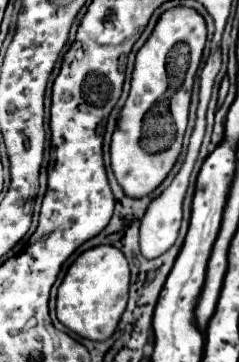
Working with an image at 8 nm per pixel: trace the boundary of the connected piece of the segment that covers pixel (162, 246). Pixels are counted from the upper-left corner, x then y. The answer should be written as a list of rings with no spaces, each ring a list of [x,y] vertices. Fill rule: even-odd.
[[[168,186],[150,202],[140,222],[140,252],[144,258],[158,258],[176,242],[182,222],[182,200],[176,194],[176,202],[172,202],[172,186]]]

